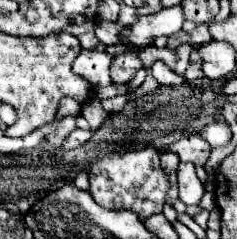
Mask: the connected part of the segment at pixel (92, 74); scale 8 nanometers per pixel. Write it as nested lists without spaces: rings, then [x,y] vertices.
[[[81,50],[81,54],[73,62],[73,70],[81,78],[87,78],[91,86],[109,86],[111,84],[109,64],[111,64],[111,56],[107,52]]]

